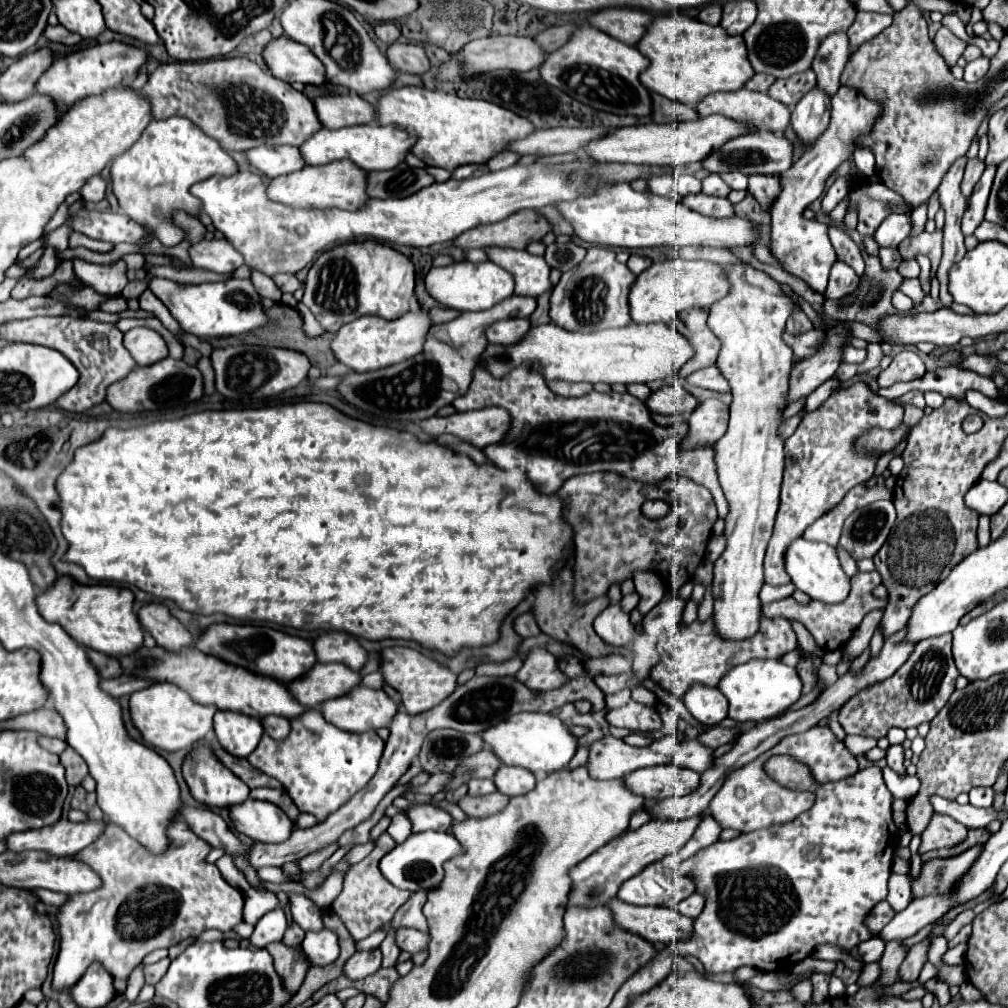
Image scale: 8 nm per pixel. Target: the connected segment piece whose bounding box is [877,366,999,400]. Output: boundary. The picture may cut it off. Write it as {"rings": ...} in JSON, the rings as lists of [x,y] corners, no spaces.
{"rings":[[[957,366],[935,368],[931,372],[925,372],[925,376],[919,380],[895,384],[891,388],[879,388],[877,394],[893,400],[893,398],[899,398],[913,388],[917,388],[921,392],[939,392],[945,398],[957,398],[957,400],[965,400],[967,390],[977,390],[977,392],[985,394],[987,398],[993,398],[993,400],[999,396],[999,388],[995,386],[995,382],[989,376],[961,370]]]}

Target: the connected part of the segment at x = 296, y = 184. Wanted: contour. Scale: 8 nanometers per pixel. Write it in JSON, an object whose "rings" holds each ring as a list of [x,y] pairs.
{"rings":[[[337,160],[323,166],[305,166],[299,172],[275,178],[267,186],[267,196],[273,198],[275,202],[281,202],[293,208],[361,210],[361,206],[369,200],[369,196],[365,194],[365,174],[367,172],[361,170],[357,164],[353,164],[351,160]]]}

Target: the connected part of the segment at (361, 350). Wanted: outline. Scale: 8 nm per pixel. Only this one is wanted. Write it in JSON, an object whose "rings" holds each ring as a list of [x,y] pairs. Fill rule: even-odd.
{"rings":[[[427,310],[403,314],[401,318],[397,318],[393,322],[385,322],[383,318],[365,316],[365,318],[357,318],[349,324],[341,326],[341,330],[335,334],[335,338],[331,342],[331,348],[335,352],[335,358],[339,362],[343,362],[345,366],[353,368],[355,372],[369,372],[369,370],[385,368],[385,366],[391,366],[391,364],[417,356],[423,350],[423,344],[425,344],[425,338],[427,338],[427,332],[431,326],[433,326],[433,322],[431,322]]]}

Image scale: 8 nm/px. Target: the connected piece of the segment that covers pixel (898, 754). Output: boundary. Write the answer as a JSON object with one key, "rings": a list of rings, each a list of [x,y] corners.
{"rings":[[[893,744],[887,748],[887,766],[893,768],[899,774],[905,774],[905,766],[903,766],[903,746],[901,744]]]}

